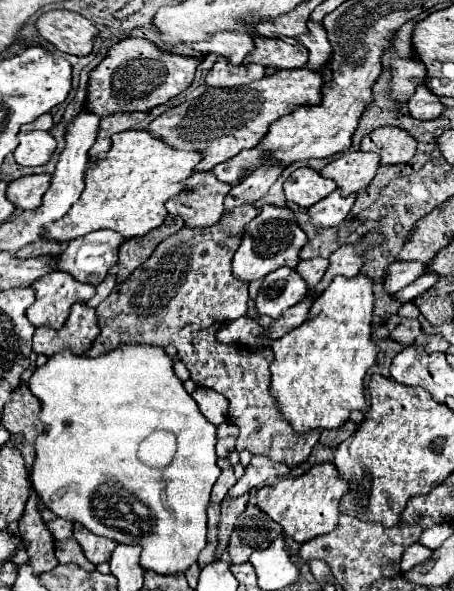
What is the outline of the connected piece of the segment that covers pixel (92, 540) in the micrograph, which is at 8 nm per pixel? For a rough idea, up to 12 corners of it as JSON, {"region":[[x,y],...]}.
{"region":[[73,523],[73,535],[85,557],[97,565],[111,557],[117,547]]}

